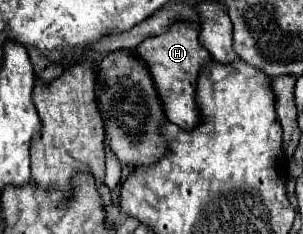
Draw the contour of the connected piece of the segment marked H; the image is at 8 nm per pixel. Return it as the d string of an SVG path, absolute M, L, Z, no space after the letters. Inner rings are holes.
M198 22L174 24L168 32L154 38L146 38L136 48L140 50L140 54L144 54L144 58L148 58L148 66L152 66L152 78L156 78L156 88L160 90L160 100L164 102L166 118L182 130L192 130L202 122L202 114L196 104L196 80L200 68L210 62L210 54L198 42L198 26Z

